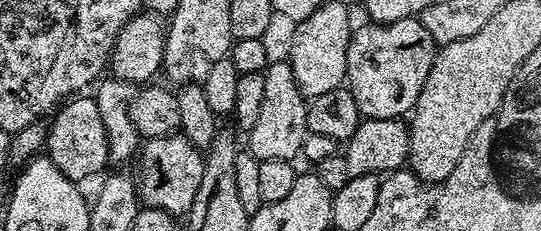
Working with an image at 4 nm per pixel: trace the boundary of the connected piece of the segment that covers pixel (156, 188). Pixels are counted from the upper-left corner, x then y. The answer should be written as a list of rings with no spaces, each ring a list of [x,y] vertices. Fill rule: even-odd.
[[[175,131],[167,137],[154,137],[141,146],[142,158],[138,161],[138,181],[136,192],[141,204],[147,209],[159,209],[175,215],[189,214],[192,203],[196,199],[196,191],[200,188],[200,179],[204,179],[204,153],[197,149],[181,132]]]

